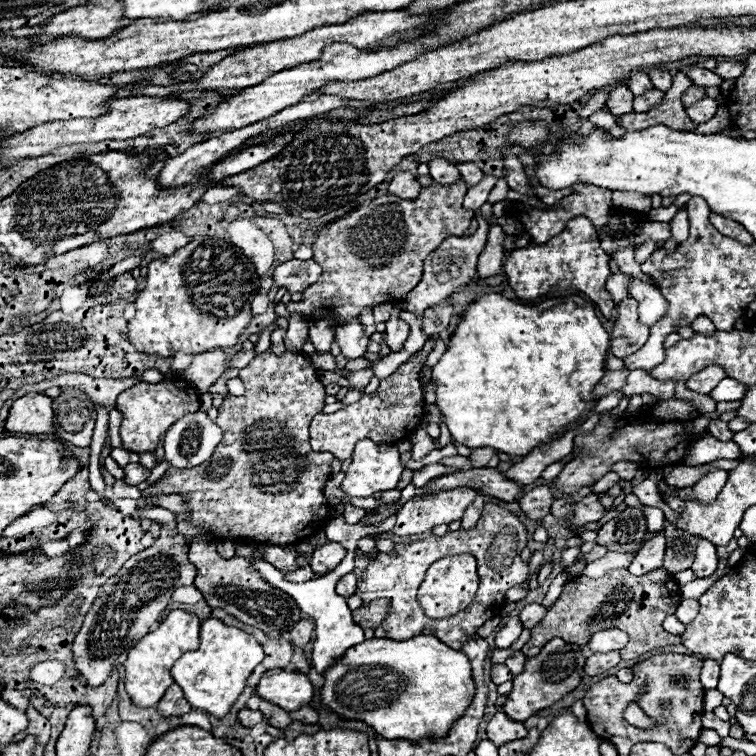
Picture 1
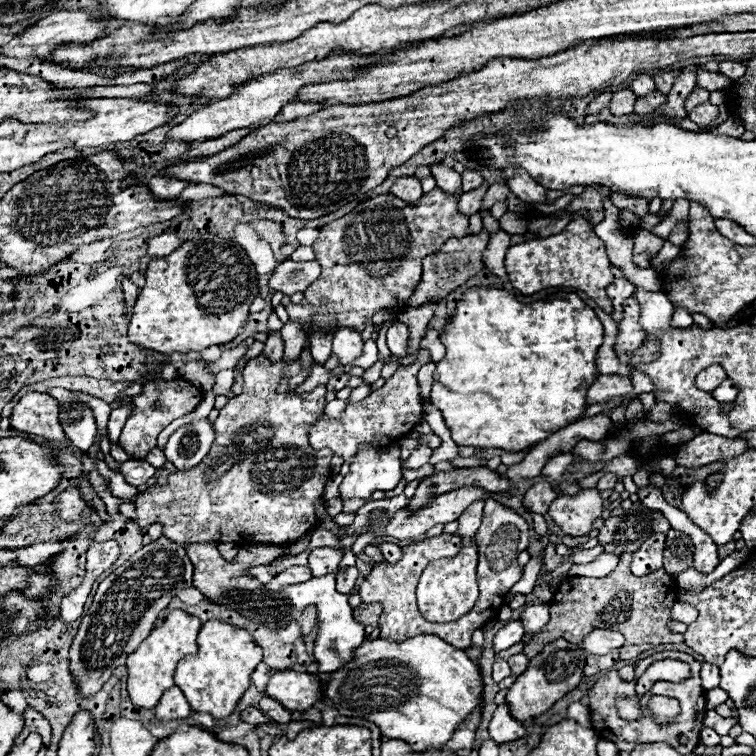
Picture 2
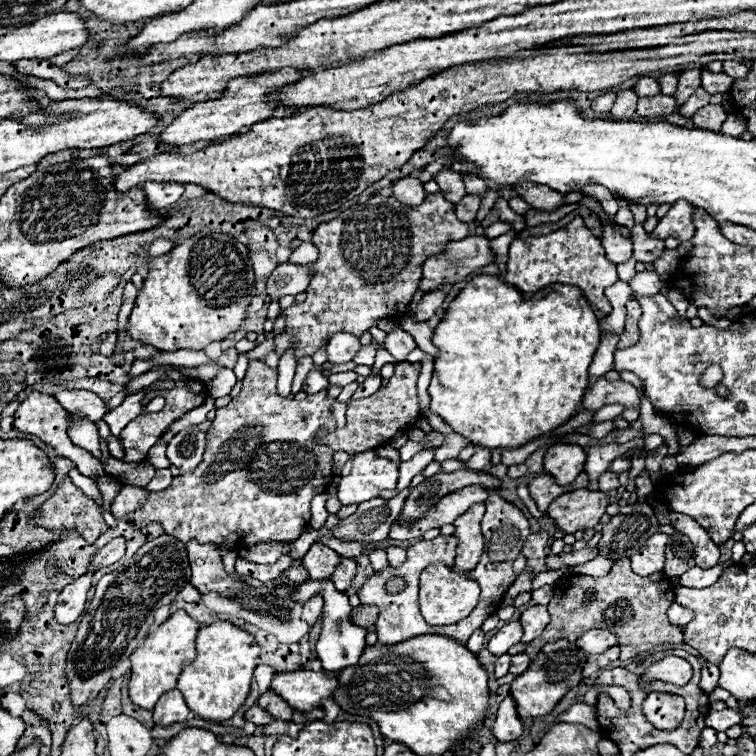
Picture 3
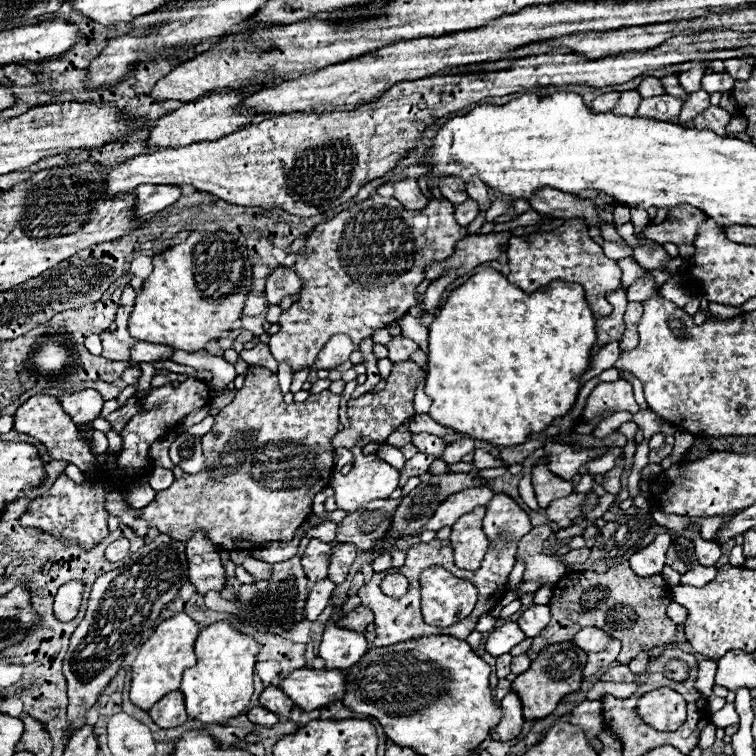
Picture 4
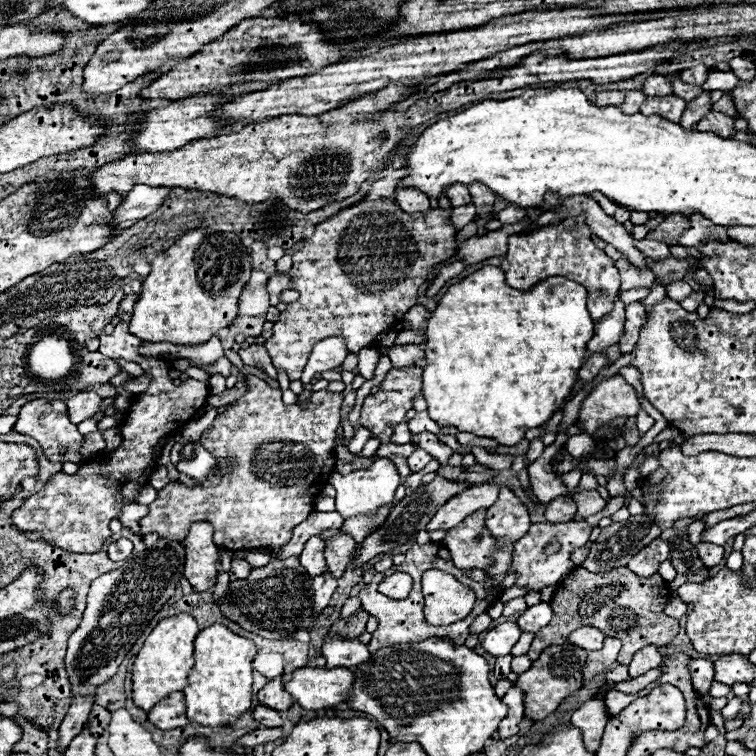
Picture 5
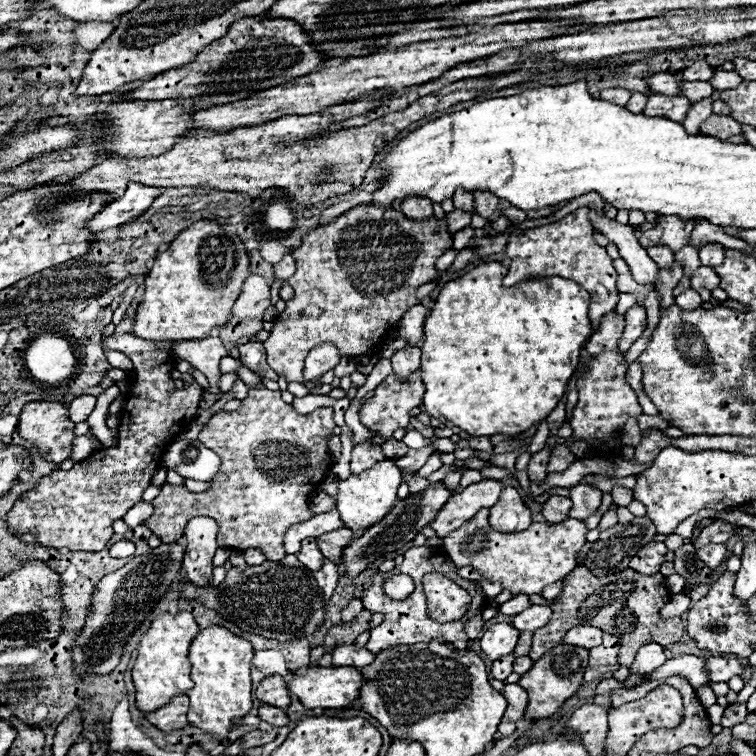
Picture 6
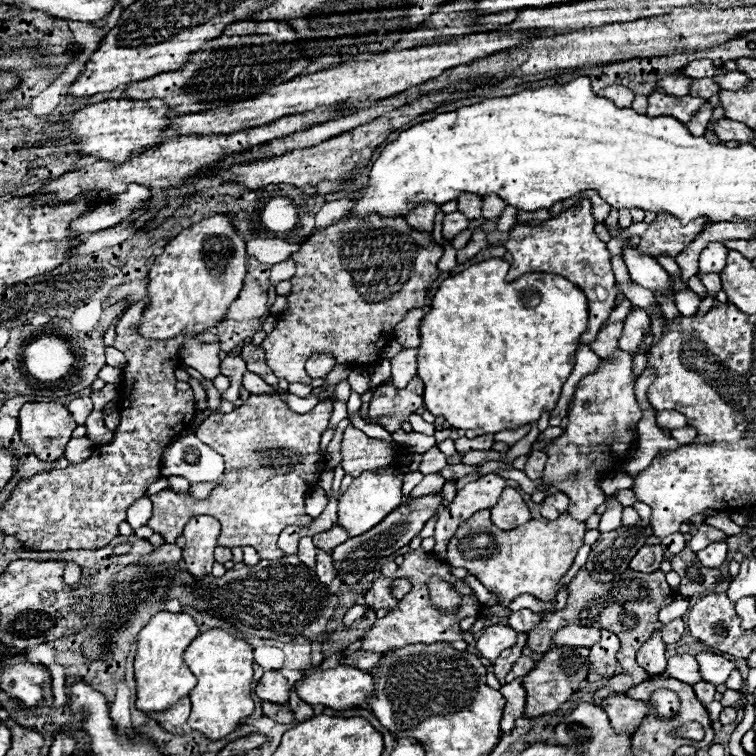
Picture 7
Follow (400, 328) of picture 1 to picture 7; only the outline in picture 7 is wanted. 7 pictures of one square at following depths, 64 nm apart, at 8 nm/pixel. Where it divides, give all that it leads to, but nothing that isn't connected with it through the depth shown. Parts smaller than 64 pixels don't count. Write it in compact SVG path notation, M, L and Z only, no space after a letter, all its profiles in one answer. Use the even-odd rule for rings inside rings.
M402 350L398 356L394 356L392 362L392 384L396 388L406 388L408 382L416 376L416 350Z

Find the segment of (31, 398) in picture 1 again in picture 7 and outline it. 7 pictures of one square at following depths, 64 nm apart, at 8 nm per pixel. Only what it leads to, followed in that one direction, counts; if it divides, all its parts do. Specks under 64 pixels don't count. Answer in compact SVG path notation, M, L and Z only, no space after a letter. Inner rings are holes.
M26 402L20 408L18 428L22 442L40 460L58 460L76 428L72 414L58 402Z

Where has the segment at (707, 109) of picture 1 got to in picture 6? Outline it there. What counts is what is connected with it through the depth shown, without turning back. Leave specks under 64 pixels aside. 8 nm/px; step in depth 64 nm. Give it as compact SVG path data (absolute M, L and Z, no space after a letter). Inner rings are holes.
M710 116L704 124L702 124L702 134L710 134L716 136L720 140L730 140L732 136L742 136L742 124L736 122L730 116Z

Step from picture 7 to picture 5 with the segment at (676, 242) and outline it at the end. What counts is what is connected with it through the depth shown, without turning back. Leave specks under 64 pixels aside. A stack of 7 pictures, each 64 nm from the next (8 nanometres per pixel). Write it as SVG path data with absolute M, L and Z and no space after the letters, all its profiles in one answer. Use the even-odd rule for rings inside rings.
M666 216L664 222L646 234L646 240L660 240L668 246L676 246L678 238L690 228L690 220L686 216Z

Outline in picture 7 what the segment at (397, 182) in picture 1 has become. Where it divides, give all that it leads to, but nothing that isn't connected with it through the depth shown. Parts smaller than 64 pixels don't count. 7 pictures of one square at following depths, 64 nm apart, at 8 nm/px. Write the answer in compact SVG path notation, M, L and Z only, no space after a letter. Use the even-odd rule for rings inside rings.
M424 204L424 208L416 208L416 212L412 212L412 216L406 216L406 222L424 234L432 234L434 230L434 218L440 206L436 204Z

